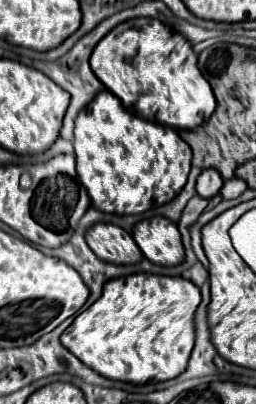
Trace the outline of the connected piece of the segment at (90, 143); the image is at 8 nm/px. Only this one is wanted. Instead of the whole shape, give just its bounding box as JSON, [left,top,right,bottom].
[73,90,191,214]

